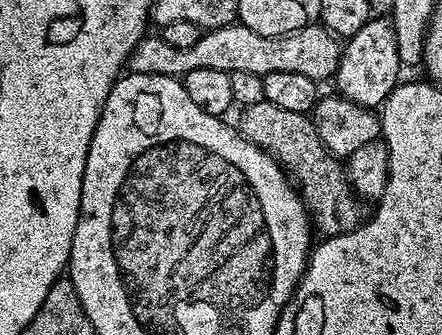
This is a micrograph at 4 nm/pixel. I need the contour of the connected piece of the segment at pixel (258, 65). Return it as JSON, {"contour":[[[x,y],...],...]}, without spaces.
{"contour":[[[233,23],[221,29],[210,29],[201,32],[198,43],[194,47],[178,49],[170,47],[163,36],[146,35],[134,47],[128,57],[127,68],[133,73],[153,73],[177,79],[185,73],[198,71],[198,67],[211,67],[214,71],[237,73],[246,71],[250,75],[265,77],[274,71],[298,71],[298,75],[306,75],[317,83],[331,78],[336,72],[342,52],[341,42],[335,33],[328,32],[319,23],[309,23],[298,31],[290,31],[290,35],[258,35],[250,31],[250,27]]]}

